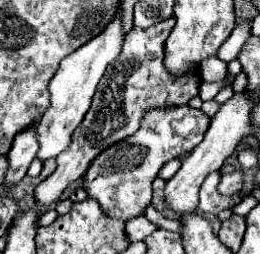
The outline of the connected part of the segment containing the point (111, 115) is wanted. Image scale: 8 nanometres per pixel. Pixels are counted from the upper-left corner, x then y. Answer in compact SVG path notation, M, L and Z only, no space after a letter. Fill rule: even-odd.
M169 17L159 25L153 25L151 29L131 29L127 33L121 55L107 67L103 81L99 81L97 93L93 97L93 105L87 111L83 125L75 129L75 137L71 137L71 145L63 153L59 153L57 169L37 185L35 199L39 207L47 207L59 201L65 187L87 173L95 155L135 133L141 125L143 113L149 113L151 109L169 109L177 105L187 105L187 101L199 93L201 81L197 73L187 73L179 79L179 77L171 77L163 67L163 45L173 25L175 19Z

